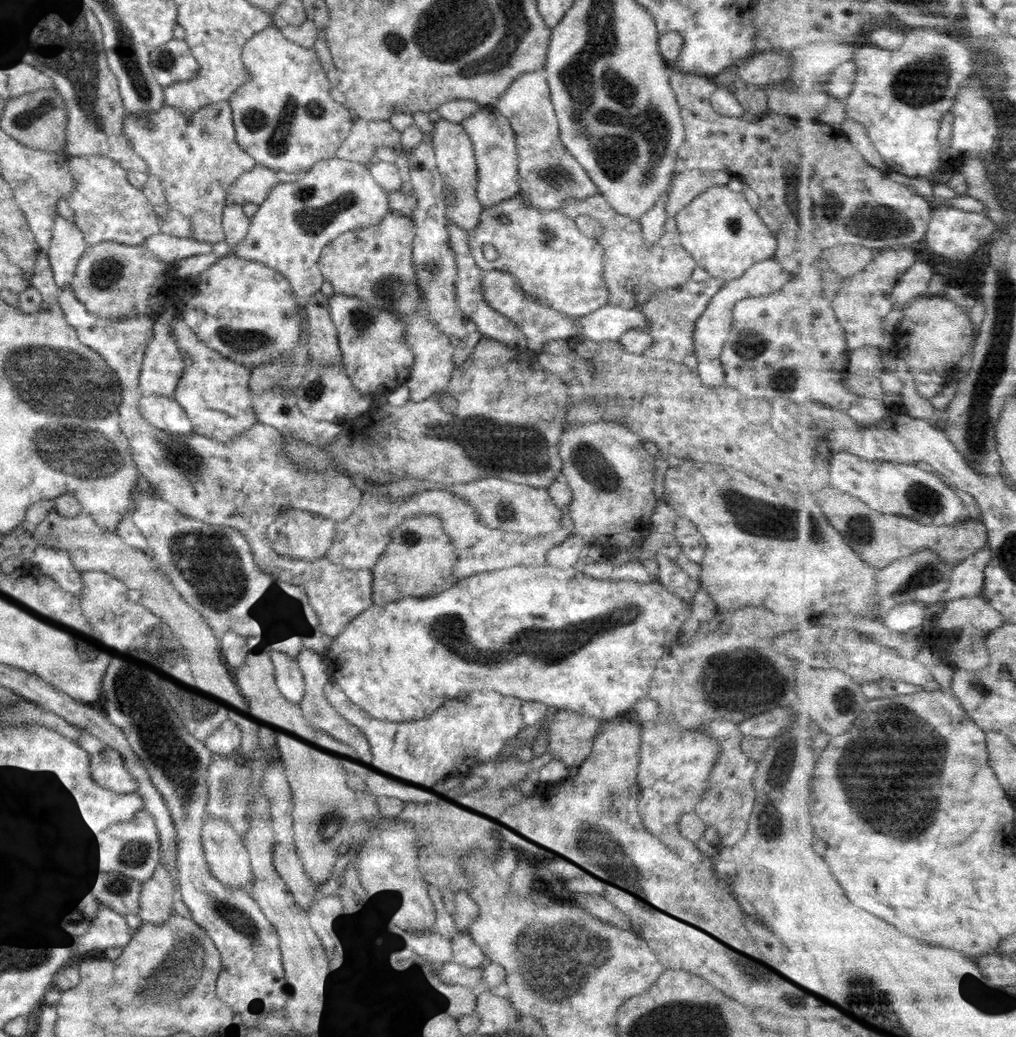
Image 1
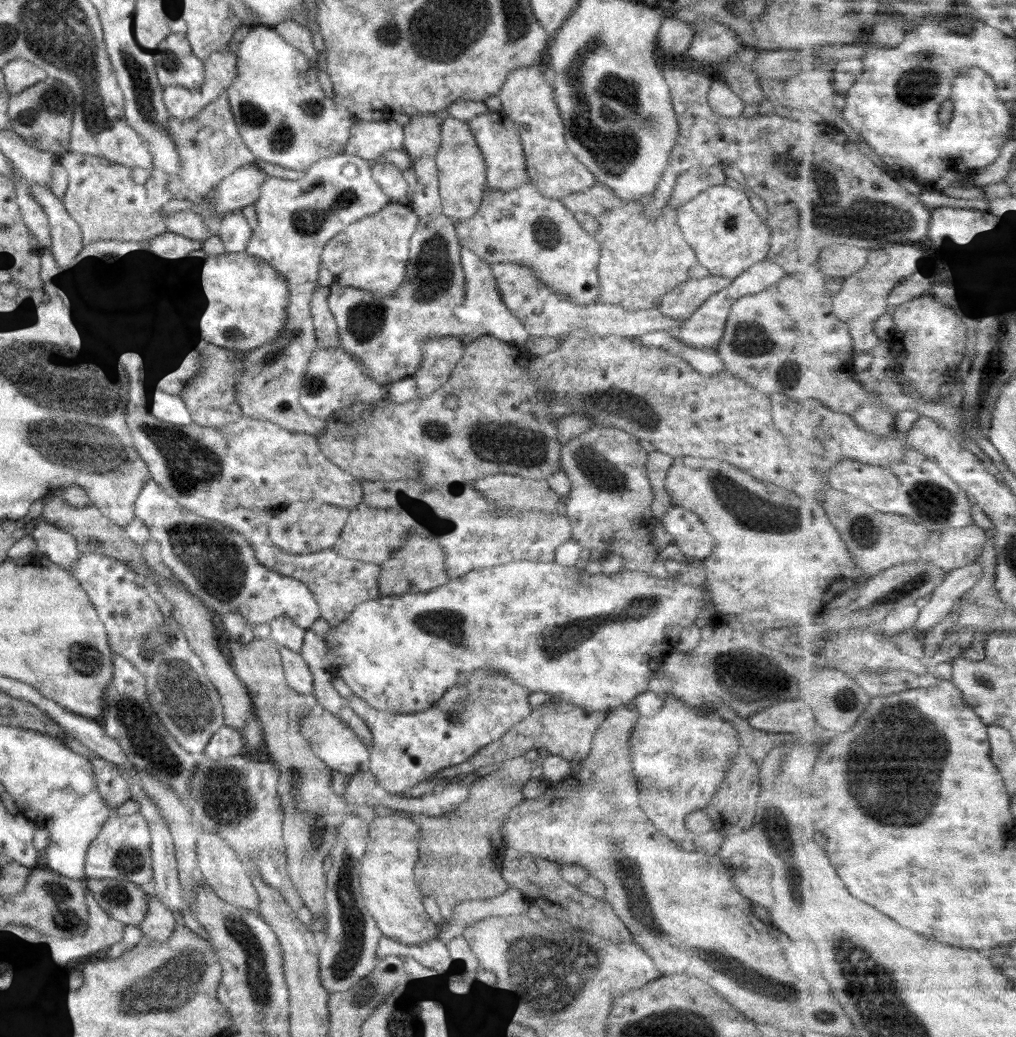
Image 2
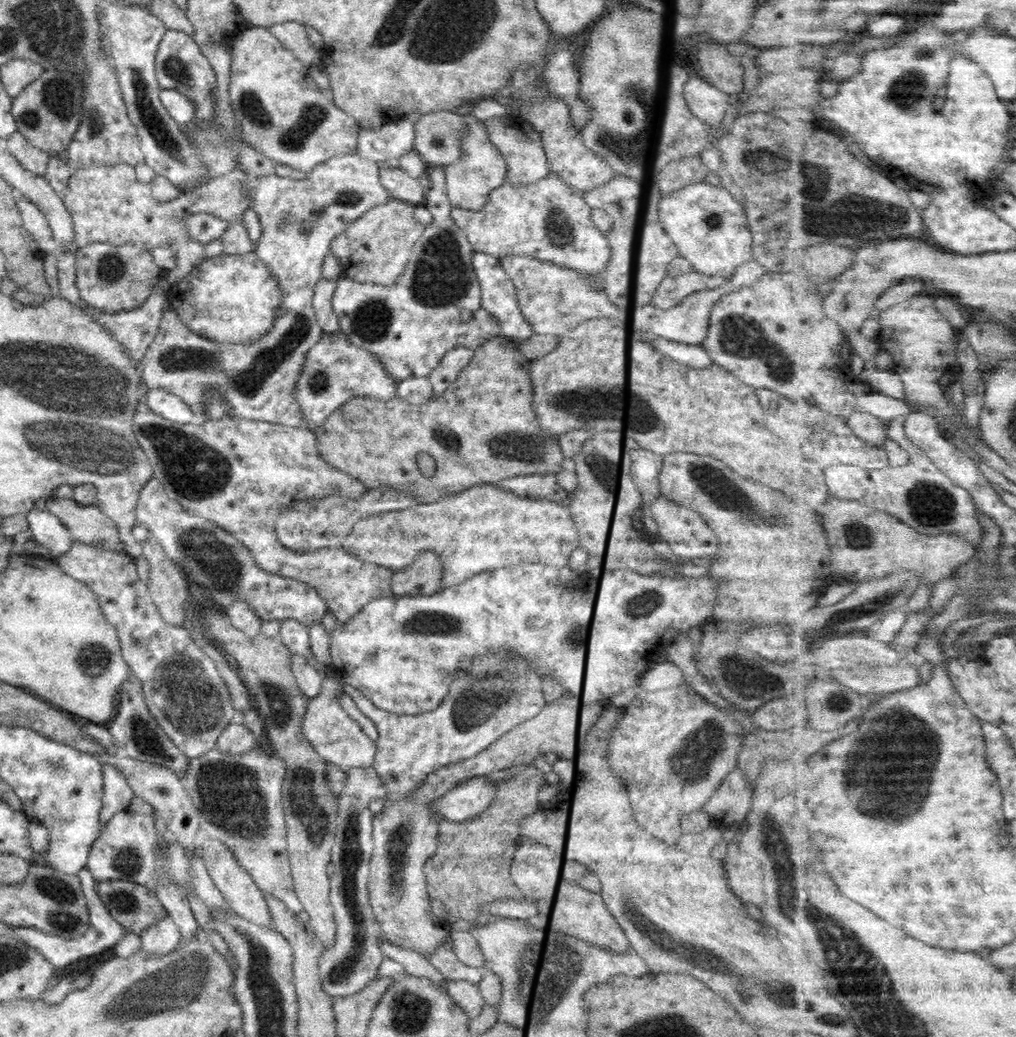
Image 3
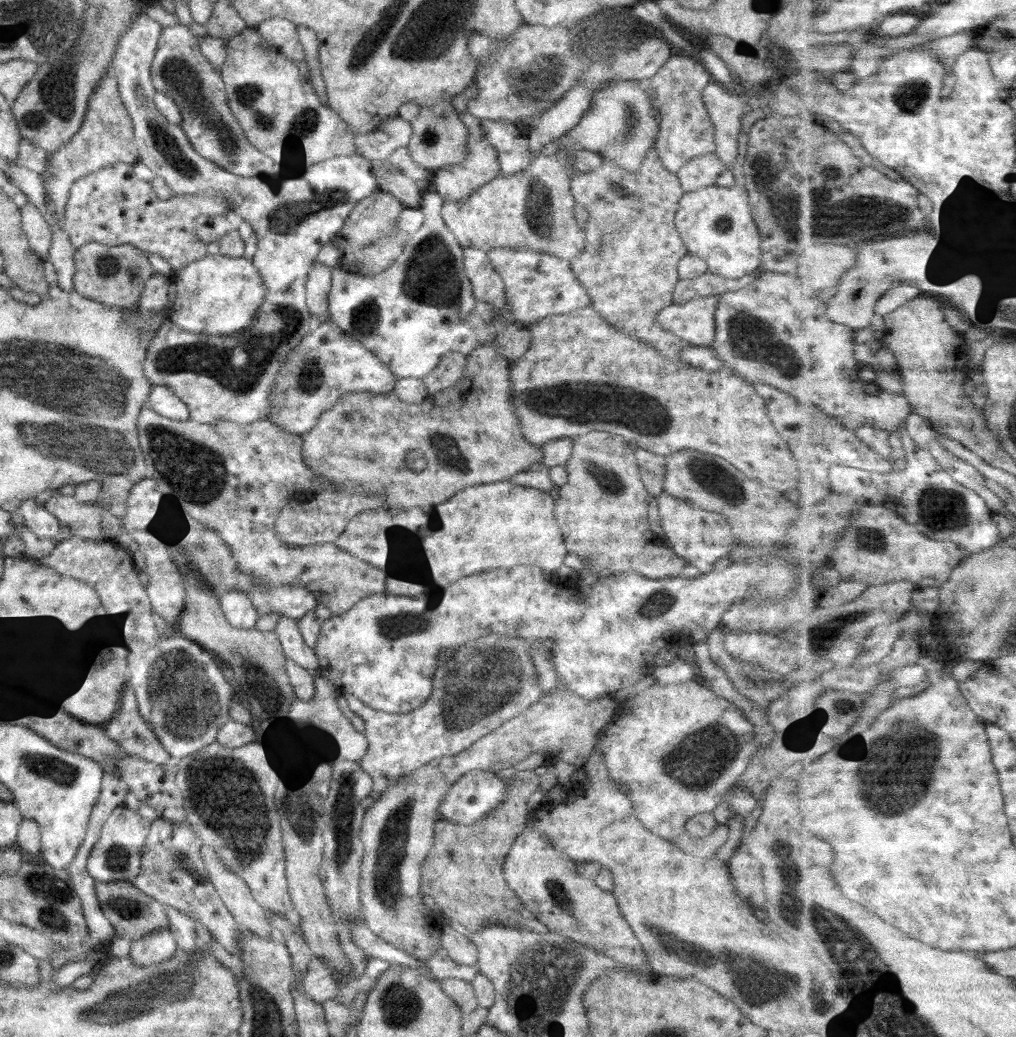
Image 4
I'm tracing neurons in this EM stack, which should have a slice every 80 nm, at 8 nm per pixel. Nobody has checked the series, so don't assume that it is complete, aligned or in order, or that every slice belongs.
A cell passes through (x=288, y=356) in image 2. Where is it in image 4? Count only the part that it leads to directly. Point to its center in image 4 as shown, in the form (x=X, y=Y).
(x=231, y=378)

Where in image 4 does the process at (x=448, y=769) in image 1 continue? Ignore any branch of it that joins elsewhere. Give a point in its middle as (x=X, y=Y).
(x=484, y=683)

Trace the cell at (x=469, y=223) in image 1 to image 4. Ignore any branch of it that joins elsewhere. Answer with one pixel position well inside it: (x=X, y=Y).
(x=456, y=182)

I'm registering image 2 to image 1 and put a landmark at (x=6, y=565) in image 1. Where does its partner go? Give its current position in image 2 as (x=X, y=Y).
(x=12, y=553)

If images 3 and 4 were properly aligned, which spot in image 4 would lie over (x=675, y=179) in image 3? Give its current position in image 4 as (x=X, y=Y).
(x=694, y=182)

